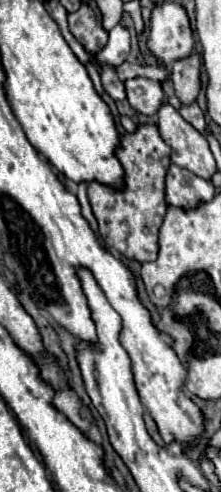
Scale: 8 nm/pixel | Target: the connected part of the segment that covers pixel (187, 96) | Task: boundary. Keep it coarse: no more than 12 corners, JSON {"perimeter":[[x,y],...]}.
{"perimeter":[[195,49],[171,67],[171,81],[183,105],[201,89],[201,53]]}

